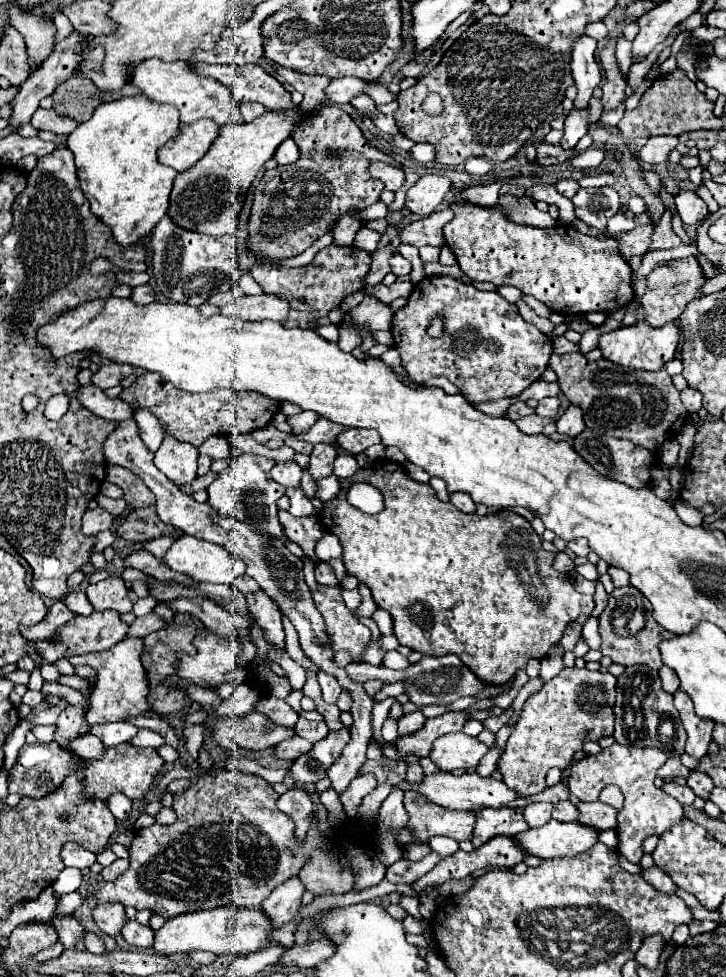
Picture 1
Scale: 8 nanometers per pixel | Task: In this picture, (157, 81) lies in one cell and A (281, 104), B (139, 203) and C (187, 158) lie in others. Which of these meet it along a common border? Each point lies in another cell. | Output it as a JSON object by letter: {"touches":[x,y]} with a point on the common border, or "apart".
{"A":{"touches":[215,79]},"B":{"touches":[164,104]},"C":{"touches":[200,119]}}

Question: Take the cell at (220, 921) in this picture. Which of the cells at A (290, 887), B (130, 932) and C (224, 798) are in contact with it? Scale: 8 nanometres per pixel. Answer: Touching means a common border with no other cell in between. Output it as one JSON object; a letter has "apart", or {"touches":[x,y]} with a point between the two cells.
{"A":{"touches":[267,917]},"B":{"touches":[153,940]},"C":{"touches":[212,909]}}

